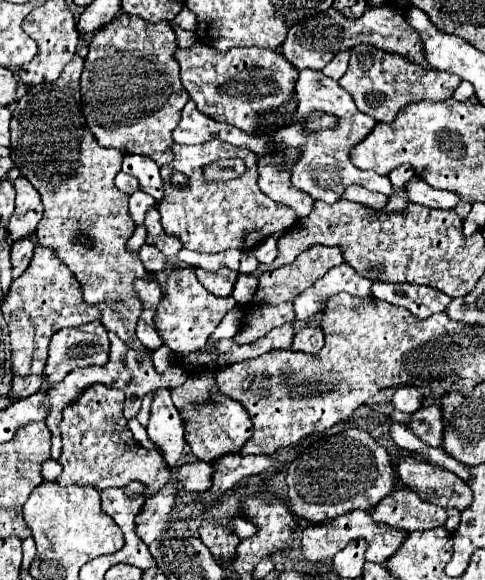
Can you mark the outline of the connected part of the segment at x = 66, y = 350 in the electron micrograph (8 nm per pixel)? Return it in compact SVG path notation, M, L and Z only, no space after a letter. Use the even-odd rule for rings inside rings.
M100 321L82 325L82 327L74 327L74 329L60 329L50 339L50 351L48 351L44 375L48 377L50 387L54 387L56 383L60 383L60 379L64 379L70 371L74 371L78 367L92 367L92 365L100 367L100 365L108 363L108 353L110 353L110 341L104 331L104 325Z

